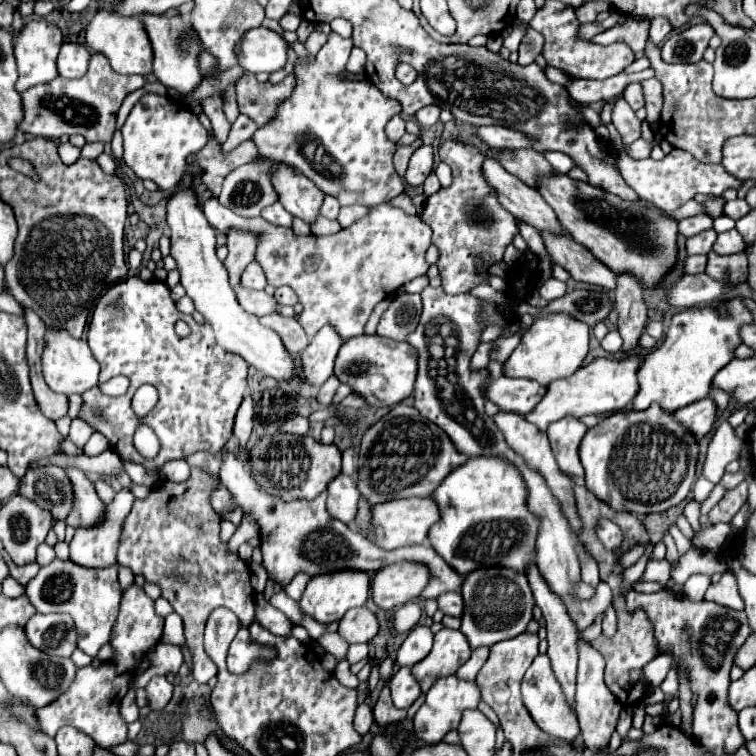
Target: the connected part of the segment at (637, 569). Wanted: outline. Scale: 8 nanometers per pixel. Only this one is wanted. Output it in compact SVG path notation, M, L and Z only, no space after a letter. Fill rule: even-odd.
M652 543L649 544L644 555L637 561L637 563L635 563L635 565L629 567L623 572L624 589L627 589L628 587L630 587L632 584L634 584L640 579L649 561L649 558L650 558L649 556L652 553L653 547L654 545Z

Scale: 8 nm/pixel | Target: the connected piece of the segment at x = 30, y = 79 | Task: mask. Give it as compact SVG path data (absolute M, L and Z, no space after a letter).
M31 21L19 33L13 31L13 37L15 37L15 57L17 57L17 67L19 67L19 81L17 81L19 93L27 91L29 87L49 83L55 77L59 77L57 55L63 45L63 35L57 25L49 21Z

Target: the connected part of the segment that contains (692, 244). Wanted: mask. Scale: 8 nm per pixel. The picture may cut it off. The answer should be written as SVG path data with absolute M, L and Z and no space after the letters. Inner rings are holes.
M707 229L707 231L701 231L699 235L693 235L687 239L687 251L689 255L697 255L697 253L709 253L713 243L717 239L717 233L715 229Z

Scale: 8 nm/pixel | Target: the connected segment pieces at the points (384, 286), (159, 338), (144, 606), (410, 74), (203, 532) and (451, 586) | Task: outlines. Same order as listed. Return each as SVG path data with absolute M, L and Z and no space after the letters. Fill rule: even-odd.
M215 197L205 201L203 211L207 221L221 233L229 229L257 233L259 245L255 259L261 263L269 285L289 285L297 293L303 305L297 321L309 337L323 325L331 325L343 341L363 335L373 307L411 279L425 275L429 269L425 251L431 245L431 227L417 215L407 215L391 203L369 207L365 217L327 237L295 235L293 229L271 225L263 217L239 217L227 207L221 207Z
M129 275L127 279L115 283L97 301L97 305L93 309L93 317L91 317L89 331L87 331L87 343L89 343L89 349L93 351L95 359L101 365L99 383L107 381L115 375L125 375L129 379L129 389L121 397L103 395L99 387L93 387L93 389L85 391L83 393L83 405L81 405L81 411L79 411L77 417L83 419L85 423L89 423L101 435L105 435L107 441L111 443L113 451L121 459L139 463L147 469L161 469L167 461L185 459L185 457L189 457L197 451L209 451L213 455L221 453L221 449L225 447L225 443L229 441L229 437L233 433L233 419L235 419L235 413L237 413L237 409L243 401L243 395L245 395L247 367L249 365L239 355L221 349L215 343L213 329L207 323L199 325L199 323L193 321L191 315L179 313L177 307L175 307L175 301L171 299L171 291L163 281L159 281L159 279L143 281L139 275ZM179 319L183 319L191 327L191 335L185 337L185 339L177 337L177 333L173 329ZM145 383L151 383L159 391L159 401L143 419L139 419L131 409L131 397ZM93 409L101 409L103 417L95 417ZM141 423L149 425L155 431L155 435L159 437L161 451L155 459L143 459L137 453L137 449L133 447L133 433Z
M135 583L127 587L121 599L121 613L111 631L113 659L101 663L99 667L93 667L93 665L81 667L75 675L75 681L65 693L61 693L53 703L37 709L41 731L49 737L55 737L57 729L61 729L63 725L75 725L79 731L87 733L101 747L115 747L125 743L127 723L119 713L119 705L135 677L135 663L147 657L149 649L153 649L159 643L163 635L163 623L165 619L155 613L153 599L145 595L143 587Z
M399 63L395 69L395 77L403 83L403 85L411 85L415 81L415 69L411 69L405 63Z
M191 469L191 477L185 483L165 483L161 489L153 491L147 499L135 501L129 519L125 521L125 531L121 537L119 547L119 565L125 565L133 569L133 573L143 573L147 581L159 583L163 589L163 597L175 607L175 611L183 617L185 623L185 637L187 647L191 651L193 663L197 669L193 669L193 677L197 683L207 683L211 677L217 675L217 665L205 655L203 651L203 629L209 613L215 607L229 607L241 623L253 623L255 621L255 593L249 583L249 567L237 553L229 555L227 543L221 543L219 539L219 525L217 525L217 513L209 505L209 493L215 487L219 479L209 477L201 469Z
M221 453L223 465L221 465L221 481L223 485L231 491L233 503L241 507L241 511L249 517L253 517L259 525L261 531L261 549L263 549L263 567L267 573L283 583L289 583L293 575L297 573L307 573L307 575L323 575L323 573L333 573L333 571L365 571L367 575L383 569L389 563L397 561L413 561L413 563L423 563L429 569L429 583L421 593L421 599L435 599L437 595L445 591L461 591L461 575L457 575L429 545L415 545L415 547L401 547L395 551L385 551L373 545L367 537L359 535L353 531L349 525L329 517L325 509L325 499L327 493L321 493L313 501L289 501L283 503L281 499L275 499L261 491L257 483L249 477L245 471L243 463L231 455L231 453Z

